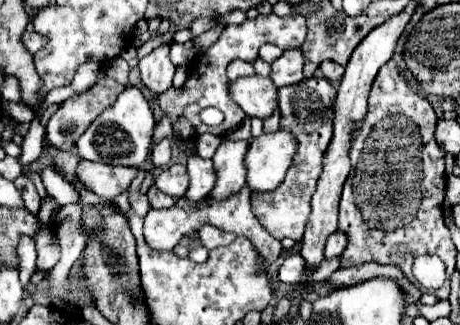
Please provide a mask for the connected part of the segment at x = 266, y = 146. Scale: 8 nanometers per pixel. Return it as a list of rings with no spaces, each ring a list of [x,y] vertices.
[[[289,132],[261,134],[253,138],[245,154],[247,168],[247,186],[251,192],[271,192],[275,190],[295,156],[295,140]]]

